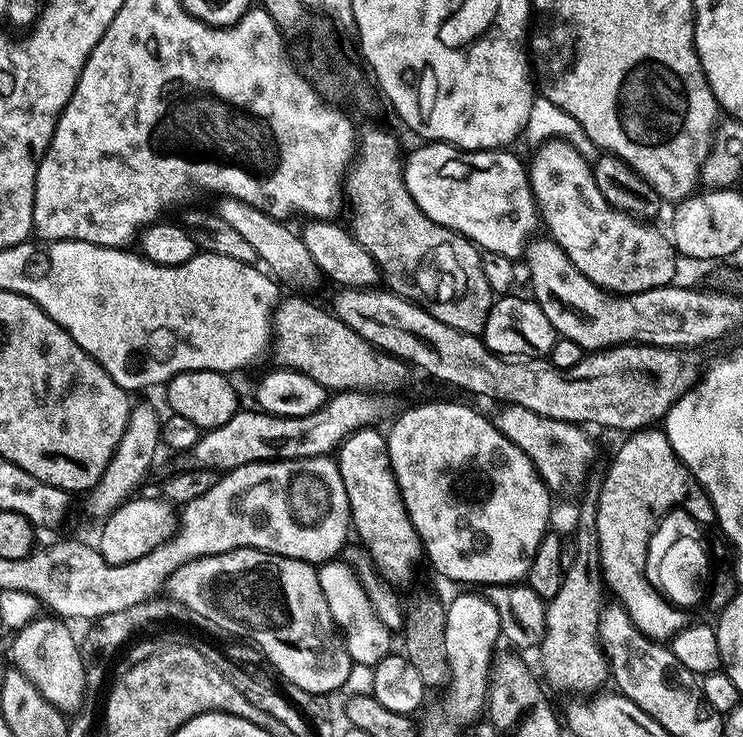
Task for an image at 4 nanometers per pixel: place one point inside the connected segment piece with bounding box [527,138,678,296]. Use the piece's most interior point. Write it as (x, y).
(621, 253)

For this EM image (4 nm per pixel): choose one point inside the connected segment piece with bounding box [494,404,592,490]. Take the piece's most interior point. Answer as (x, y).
(561, 453)

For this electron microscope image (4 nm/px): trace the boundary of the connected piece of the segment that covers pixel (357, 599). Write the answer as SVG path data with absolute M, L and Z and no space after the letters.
M340 558L319 565L318 582L322 586L322 594L326 594L326 606L330 606L332 621L344 638L344 649L350 654L353 665L374 666L382 662L382 658L389 656L393 651L394 632L375 613L374 606L351 565Z

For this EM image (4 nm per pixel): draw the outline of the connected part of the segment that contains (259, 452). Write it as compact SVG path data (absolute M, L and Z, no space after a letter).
M336 390L322 407L314 410L314 414L305 416L275 416L259 410L237 410L230 422L207 429L201 435L191 450L191 463L197 468L210 468L223 474L261 460L327 456L335 453L347 436L363 428L375 428L381 423L379 420L387 421L393 415L392 404L384 396L387 395L376 390Z

